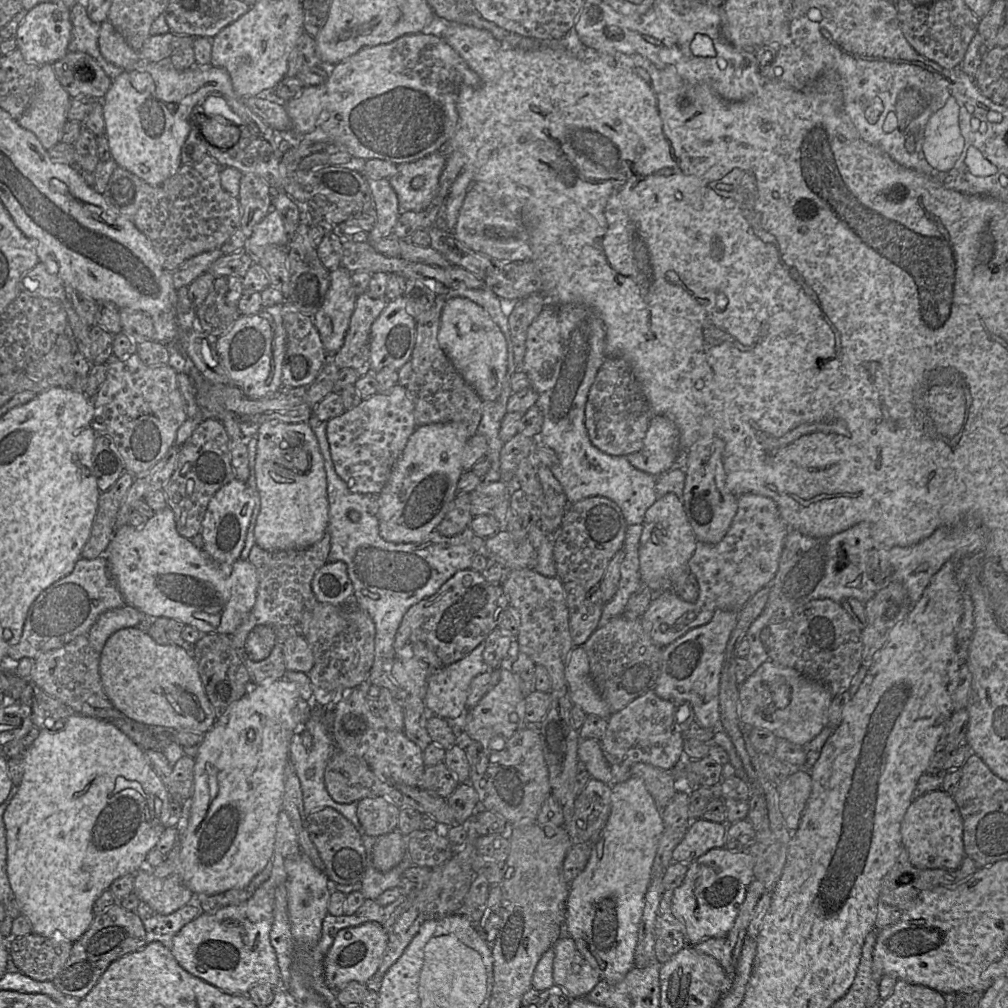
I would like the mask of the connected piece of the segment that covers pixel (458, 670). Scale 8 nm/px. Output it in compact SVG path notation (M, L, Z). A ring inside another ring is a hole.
M485 641L481 642L471 653L463 659L442 666L430 675L427 680L424 704L432 715L446 720L462 720L467 713L466 701L472 680L487 670L483 660Z

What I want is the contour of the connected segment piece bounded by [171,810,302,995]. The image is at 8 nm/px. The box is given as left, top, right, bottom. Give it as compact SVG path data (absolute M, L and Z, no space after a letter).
M285 811L279 813L277 822L276 841L272 856L272 871L270 877L263 882L245 902L220 908L214 912L203 912L196 919L185 925L173 939L171 952L179 965L188 973L217 987L221 991L232 995L247 994L258 984L268 984L276 992L284 989L280 975L275 949L270 942L270 931L274 918L274 903L276 889L285 884L287 873L285 861L289 857L297 856L301 852L297 834L291 820Z

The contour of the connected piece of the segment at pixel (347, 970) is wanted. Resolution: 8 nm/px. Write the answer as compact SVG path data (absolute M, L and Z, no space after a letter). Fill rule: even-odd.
M376 922L340 930L324 959L327 985L339 991L351 981L367 984L378 971L389 941L389 932Z

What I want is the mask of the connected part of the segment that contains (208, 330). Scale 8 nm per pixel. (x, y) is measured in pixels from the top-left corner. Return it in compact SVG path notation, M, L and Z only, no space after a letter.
M227 277L215 278L211 291L196 310L199 327L207 335L221 337L241 316L237 306L228 304L227 291Z

